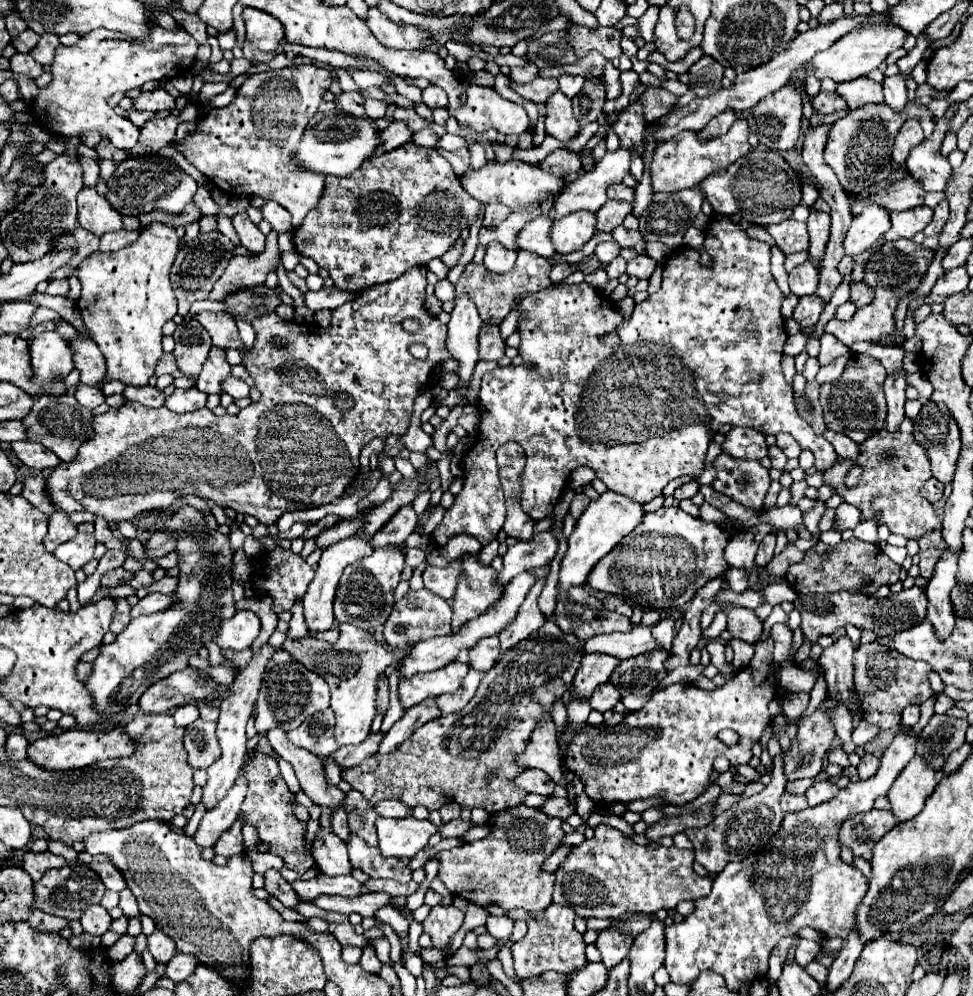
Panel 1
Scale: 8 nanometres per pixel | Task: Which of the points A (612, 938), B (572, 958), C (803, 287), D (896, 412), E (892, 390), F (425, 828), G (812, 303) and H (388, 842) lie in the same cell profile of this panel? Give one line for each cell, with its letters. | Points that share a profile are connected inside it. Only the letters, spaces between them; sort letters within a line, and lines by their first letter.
A
B
C
D E
F H
G

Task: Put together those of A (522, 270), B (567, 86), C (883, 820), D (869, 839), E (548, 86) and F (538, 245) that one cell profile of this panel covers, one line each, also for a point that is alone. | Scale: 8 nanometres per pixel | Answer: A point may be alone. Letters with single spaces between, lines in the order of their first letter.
A
B
C D
E
F

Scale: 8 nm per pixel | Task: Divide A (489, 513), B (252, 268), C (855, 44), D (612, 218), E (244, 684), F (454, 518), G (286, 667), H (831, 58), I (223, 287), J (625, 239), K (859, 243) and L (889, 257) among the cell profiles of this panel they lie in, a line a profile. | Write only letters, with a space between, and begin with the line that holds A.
A F
B I
C H
D
E
G
J
K
L

